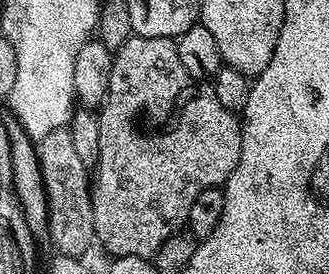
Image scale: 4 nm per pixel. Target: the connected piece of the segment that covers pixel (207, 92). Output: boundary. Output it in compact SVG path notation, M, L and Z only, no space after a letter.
M137 37L131 38L120 49L114 50L109 75L107 98L98 110L99 126L101 127L101 151L97 155L97 163L93 166L93 184L91 187L91 202L93 203L93 227L95 240L112 258L145 257L154 258L155 252L169 239L169 235L180 232L186 226L189 207L193 207L193 199L206 189L218 189L227 184L229 175L237 167L241 159L241 135L243 126L240 118L230 109L226 109L217 99L214 88L210 84L200 83L181 67L178 44L169 37Z

